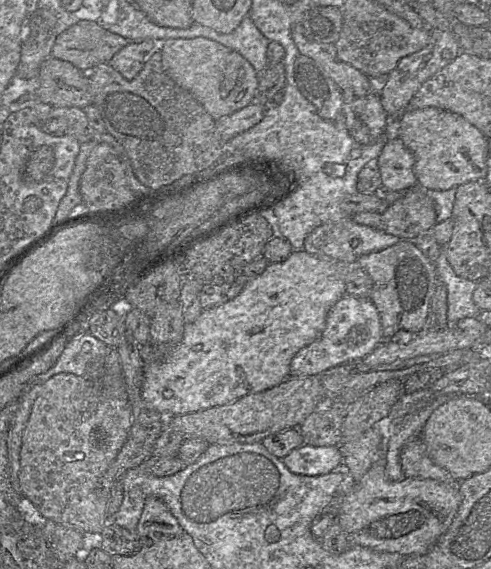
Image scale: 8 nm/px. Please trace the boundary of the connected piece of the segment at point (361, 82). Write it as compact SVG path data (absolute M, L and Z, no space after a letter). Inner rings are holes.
M302 22L292 27L292 38L300 54L312 58L342 92L350 90L355 96L374 92L373 81L338 57L336 44L315 41L308 35Z

